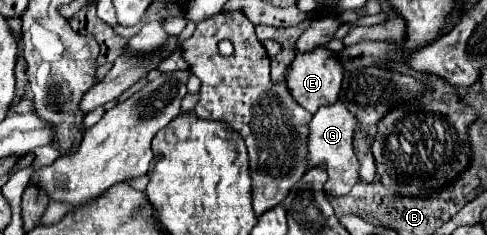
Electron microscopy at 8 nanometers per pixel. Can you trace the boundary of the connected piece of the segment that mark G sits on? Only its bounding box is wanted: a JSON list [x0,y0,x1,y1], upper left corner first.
[308,102,360,196]

